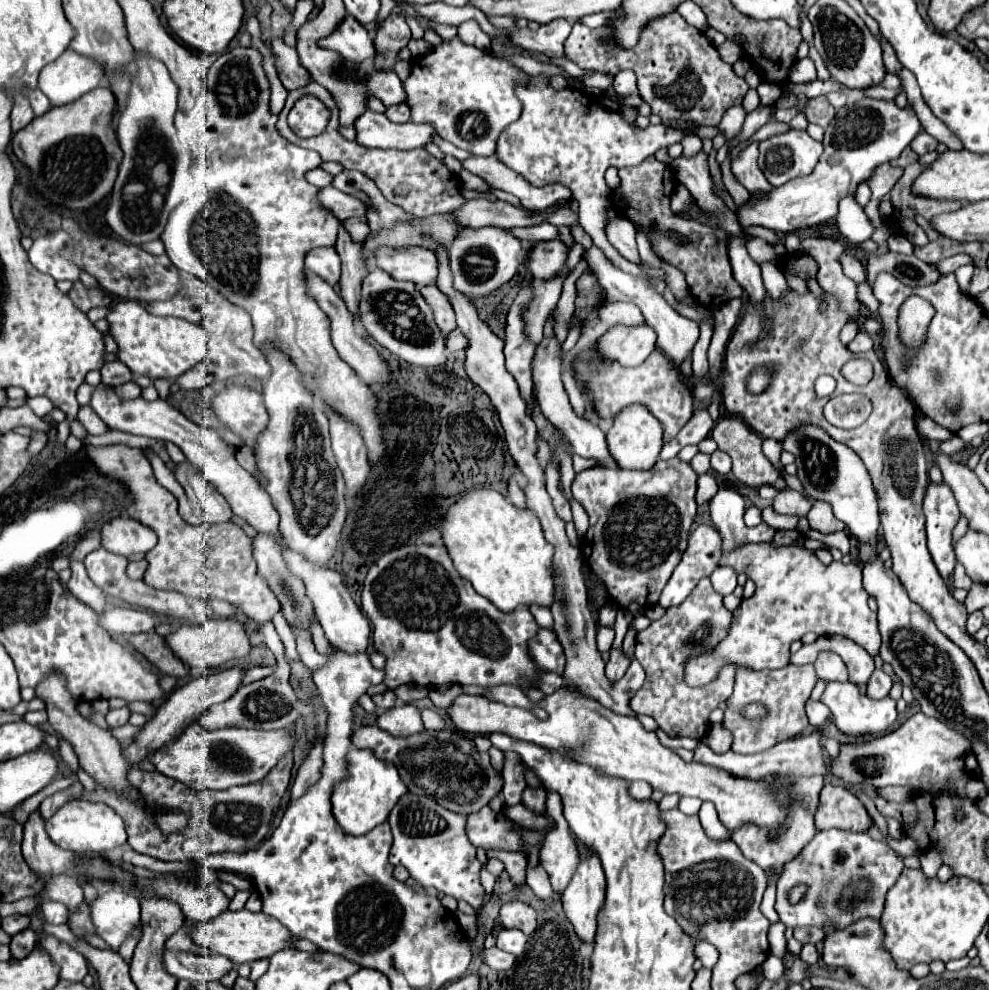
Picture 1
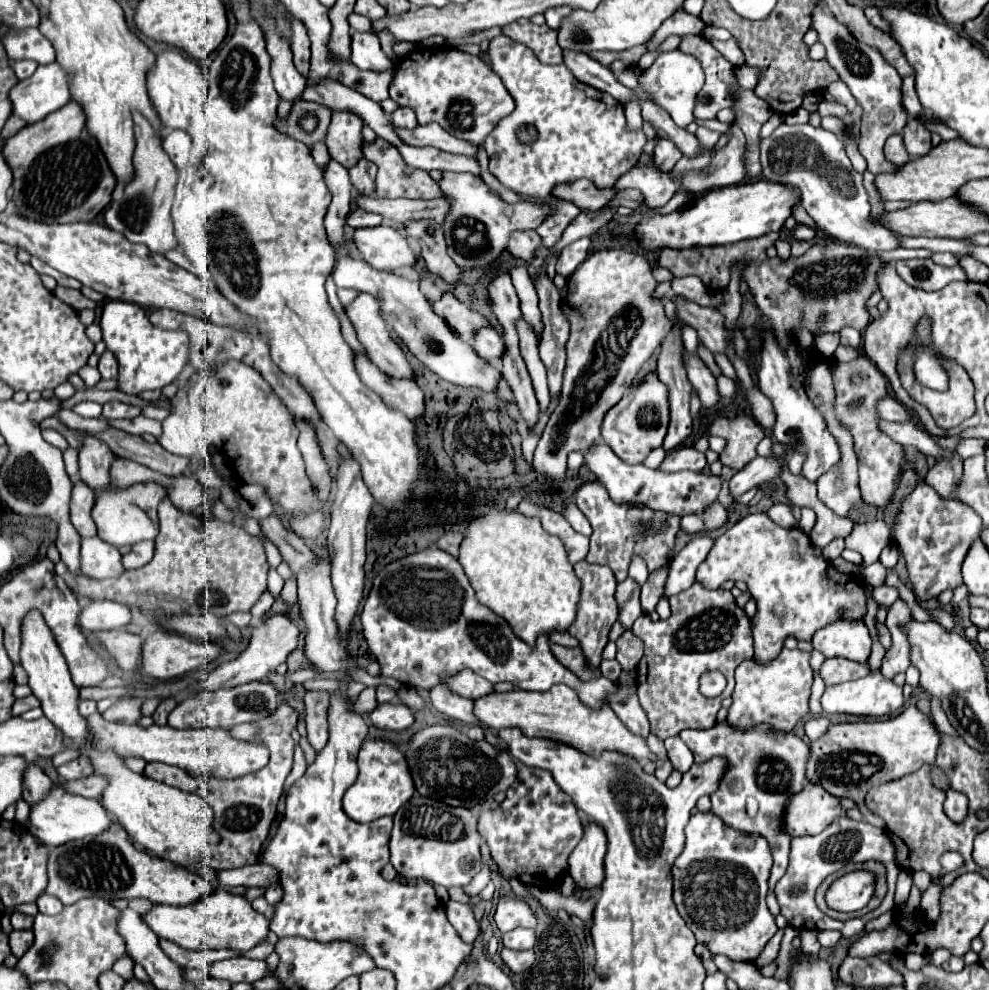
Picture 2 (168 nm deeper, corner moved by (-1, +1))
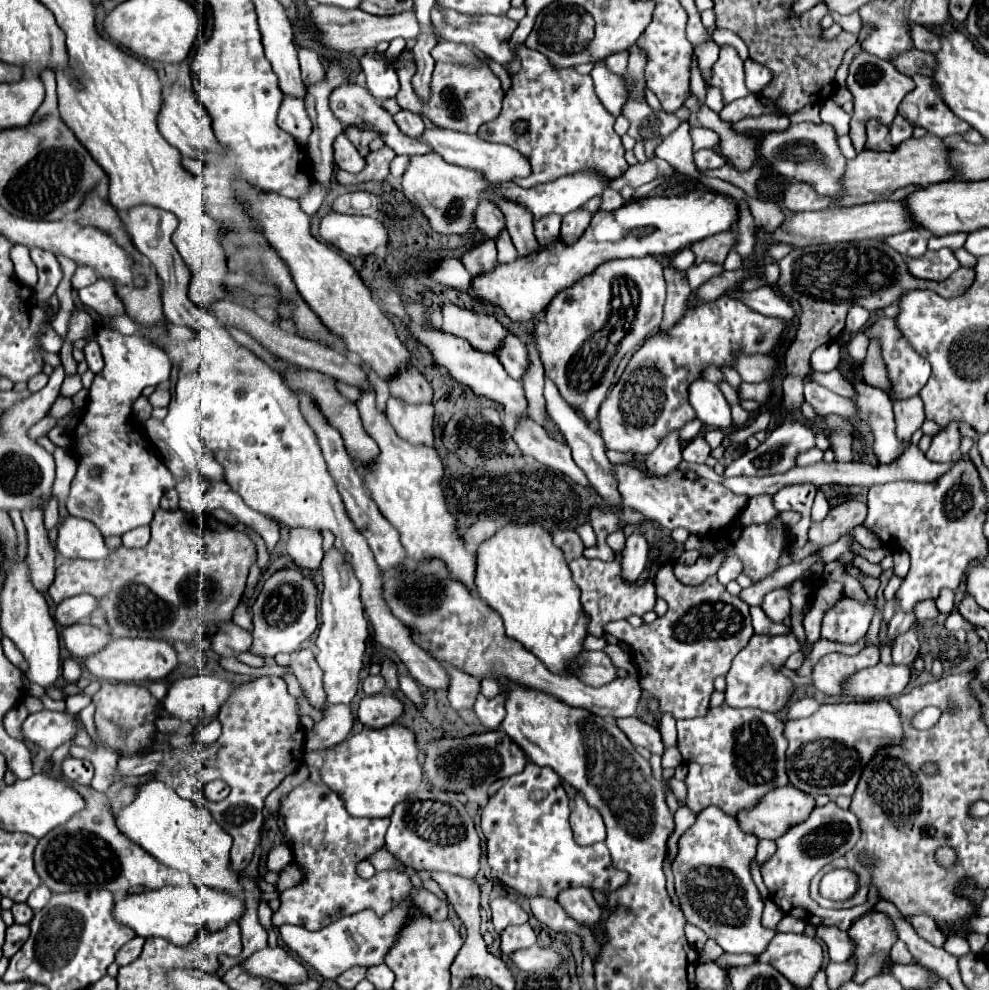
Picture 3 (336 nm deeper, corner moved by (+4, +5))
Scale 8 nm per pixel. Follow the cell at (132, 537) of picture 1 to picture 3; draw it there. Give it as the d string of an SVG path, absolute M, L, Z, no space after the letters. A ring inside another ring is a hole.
M105 326L97 330L95 340L101 346L105 368L95 374L95 380L89 388L89 400L85 412L81 416L81 424L87 428L87 434L75 434L71 444L71 454L77 458L77 474L71 482L69 496L67 496L67 510L73 516L85 518L97 526L103 536L121 536L137 526L147 526L153 520L153 512L159 508L159 500L169 488L175 488L175 476L167 470L167 466L155 456L151 442L141 424L133 420L133 402L141 396L141 390L147 386L157 386L165 382L171 372L171 360L165 350L153 346L143 336L121 336ZM91 468L103 468L101 476L93 478L89 474Z

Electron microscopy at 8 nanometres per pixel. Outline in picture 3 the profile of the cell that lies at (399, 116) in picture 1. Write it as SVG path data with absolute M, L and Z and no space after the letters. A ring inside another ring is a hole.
M401 110L393 116L393 120L399 124L399 130L411 138L421 138L423 130L425 130L425 124L419 116L415 116L413 112L409 110Z

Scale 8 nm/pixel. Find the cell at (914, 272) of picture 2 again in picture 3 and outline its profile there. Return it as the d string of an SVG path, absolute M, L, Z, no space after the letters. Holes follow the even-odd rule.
M951 248L927 250L925 256L917 260L907 260L907 264L909 272L923 280L947 280L959 268L959 260L955 258Z

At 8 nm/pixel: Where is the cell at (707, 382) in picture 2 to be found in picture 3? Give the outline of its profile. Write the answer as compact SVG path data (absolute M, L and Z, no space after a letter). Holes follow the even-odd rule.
M709 380L693 382L689 388L689 402L703 426L713 426L719 430L729 430L733 426L731 406L727 404L723 392Z

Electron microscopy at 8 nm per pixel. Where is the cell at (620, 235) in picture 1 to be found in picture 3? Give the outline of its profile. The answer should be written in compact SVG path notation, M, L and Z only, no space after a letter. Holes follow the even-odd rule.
M763 286L759 290L753 292L741 292L741 290L729 290L729 294L741 298L749 308L753 308L759 314L765 316L777 316L783 320L791 320L795 316L793 308L789 306L789 302L773 288Z

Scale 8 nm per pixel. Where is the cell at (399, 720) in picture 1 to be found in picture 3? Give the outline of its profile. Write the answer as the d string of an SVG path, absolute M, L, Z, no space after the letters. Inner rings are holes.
M373 694L365 696L359 704L359 720L367 728L383 728L399 720L403 714L403 704L391 694Z

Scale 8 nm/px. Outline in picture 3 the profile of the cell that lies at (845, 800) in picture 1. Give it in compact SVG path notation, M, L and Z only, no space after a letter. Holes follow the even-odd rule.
M789 784L783 788L773 788L755 804L755 808L737 812L735 818L745 832L757 838L775 840L785 834L789 826L805 820L813 806L813 796L797 792L797 788Z

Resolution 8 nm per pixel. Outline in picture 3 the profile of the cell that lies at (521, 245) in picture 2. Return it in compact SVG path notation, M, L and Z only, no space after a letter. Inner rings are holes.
M481 198L479 206L475 208L475 226L483 230L489 238L497 238L501 228L505 228L505 218L493 202Z

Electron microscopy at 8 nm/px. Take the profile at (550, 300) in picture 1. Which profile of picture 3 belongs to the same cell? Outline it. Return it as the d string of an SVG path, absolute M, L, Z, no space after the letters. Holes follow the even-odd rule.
M577 208L569 214L563 216L563 224L561 224L561 238L565 238L565 242L571 242L571 240L577 240L577 236L581 232L585 232L585 228L589 226L591 222L591 212L583 210L583 208Z

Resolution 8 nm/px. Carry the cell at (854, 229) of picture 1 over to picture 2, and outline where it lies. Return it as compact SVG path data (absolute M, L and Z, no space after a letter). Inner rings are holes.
M780 124L772 136L762 140L760 162L766 180L786 182L800 188L804 210L814 218L818 228L830 236L866 248L868 252L898 248L898 240L872 220L862 174L852 168L844 144L836 134L810 124Z

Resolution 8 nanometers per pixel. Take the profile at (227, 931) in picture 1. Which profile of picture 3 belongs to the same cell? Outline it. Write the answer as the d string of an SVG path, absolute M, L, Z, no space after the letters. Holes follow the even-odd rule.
M193 884L189 886L167 886L157 890L145 890L139 894L125 894L123 898L117 898L113 904L113 918L125 926L131 928L137 936L159 936L169 940L175 946L187 946L197 938L197 932L201 930L221 930L225 924L239 920L245 912L245 904L239 896L231 892L221 892L213 888L197 888Z

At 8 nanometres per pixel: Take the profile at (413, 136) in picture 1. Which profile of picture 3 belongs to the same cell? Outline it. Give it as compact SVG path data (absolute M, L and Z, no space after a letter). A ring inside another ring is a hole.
M435 128L435 130L425 130L423 140L433 146L433 150L449 164L457 164L463 168L471 168L471 170L479 170L485 174L485 178L489 182L513 182L515 178L525 178L531 174L531 164L529 158L525 154L521 154L519 150L505 146L505 144L493 144L493 142L485 142L475 134L461 134L455 130L443 130L443 128Z

